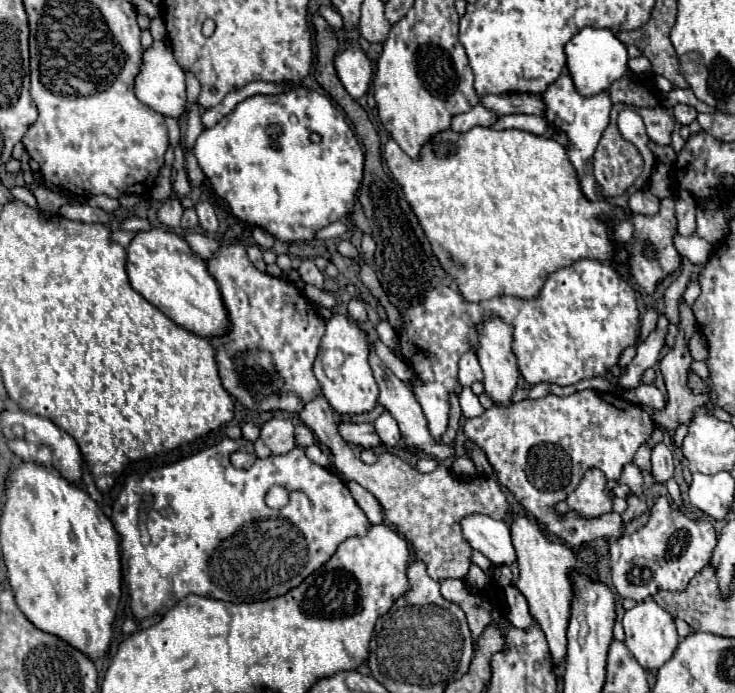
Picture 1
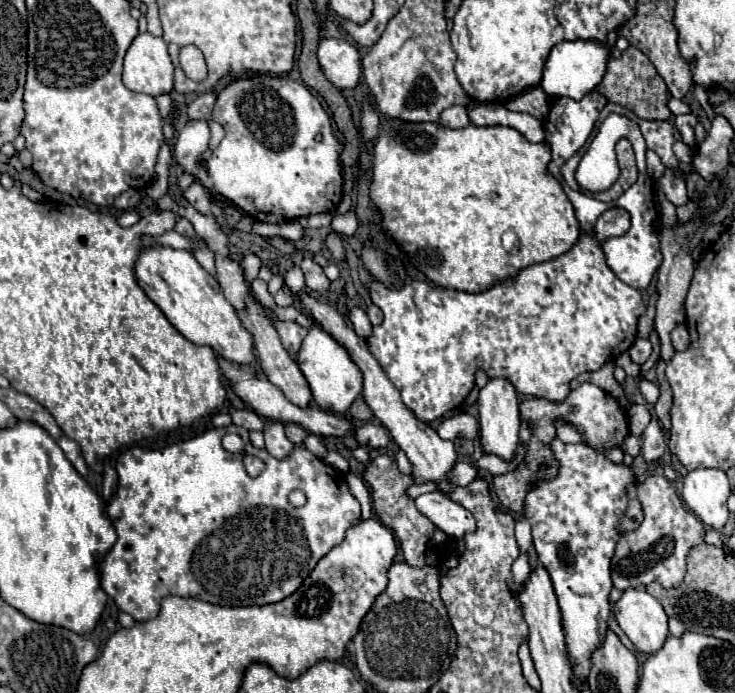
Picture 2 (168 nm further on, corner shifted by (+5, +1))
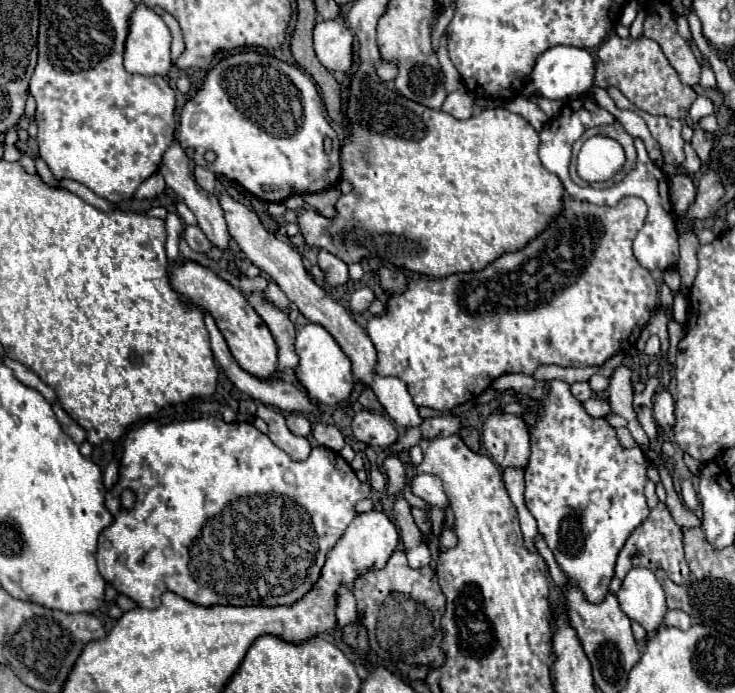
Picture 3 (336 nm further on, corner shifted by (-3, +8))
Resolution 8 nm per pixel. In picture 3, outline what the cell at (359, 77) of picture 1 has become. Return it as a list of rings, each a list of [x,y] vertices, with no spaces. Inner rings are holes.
[[[320,20],[312,32],[314,52],[328,70],[348,72],[352,66],[352,32],[336,20]]]

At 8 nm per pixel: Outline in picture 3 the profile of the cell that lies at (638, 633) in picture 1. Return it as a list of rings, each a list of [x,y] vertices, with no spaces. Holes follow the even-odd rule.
[[[630,568],[616,596],[620,608],[628,614],[628,618],[640,622],[646,632],[654,632],[656,628],[660,628],[668,608],[664,600],[664,590],[652,570]]]

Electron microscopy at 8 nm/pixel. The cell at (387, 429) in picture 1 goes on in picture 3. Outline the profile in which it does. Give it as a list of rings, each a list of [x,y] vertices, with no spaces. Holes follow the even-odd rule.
[[[360,410],[352,418],[352,432],[360,442],[366,442],[370,446],[380,446],[380,448],[394,444],[398,438],[396,426],[388,418],[368,410]]]

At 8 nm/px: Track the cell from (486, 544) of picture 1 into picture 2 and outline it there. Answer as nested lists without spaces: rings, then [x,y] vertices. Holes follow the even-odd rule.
[[[442,491],[420,495],[416,499],[416,507],[450,537],[462,539],[464,535],[476,531],[474,515],[462,505],[448,499]]]

